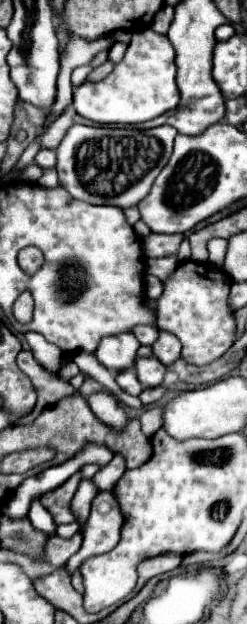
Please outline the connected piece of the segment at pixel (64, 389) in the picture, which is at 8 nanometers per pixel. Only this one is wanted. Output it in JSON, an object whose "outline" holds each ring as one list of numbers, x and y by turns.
{"outline":[[22,350,22,352,18,354,18,358,16,358,16,364,18,364,18,368,32,380,32,384,34,384,34,388,36,388,36,392,38,392,38,402,36,402,36,406,34,406,34,410,32,410,32,416,26,416,26,418,22,420,22,424,32,424,32,420,36,420,36,416,38,416,46,406,52,406,52,404,56,404,60,398,70,396,72,392,76,392,66,380,60,378,58,372,50,372,50,370,42,368,42,366,36,362,36,358,34,358,32,352]]}

